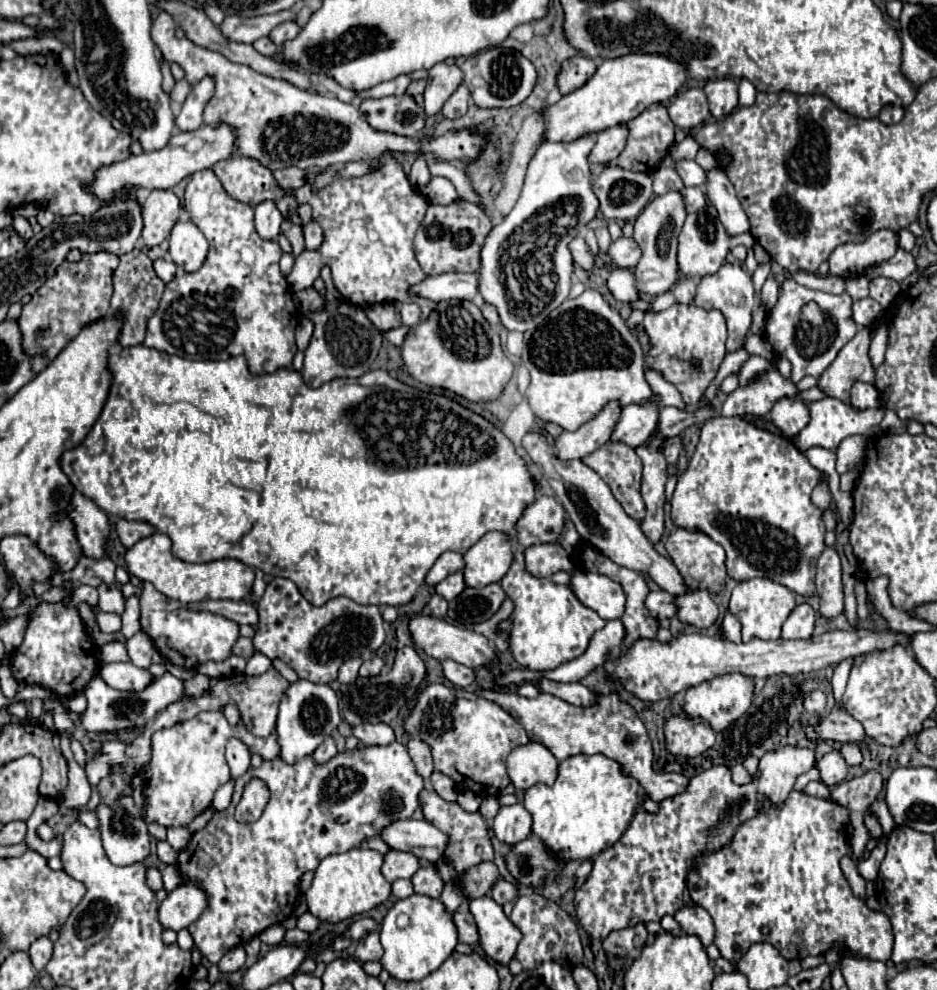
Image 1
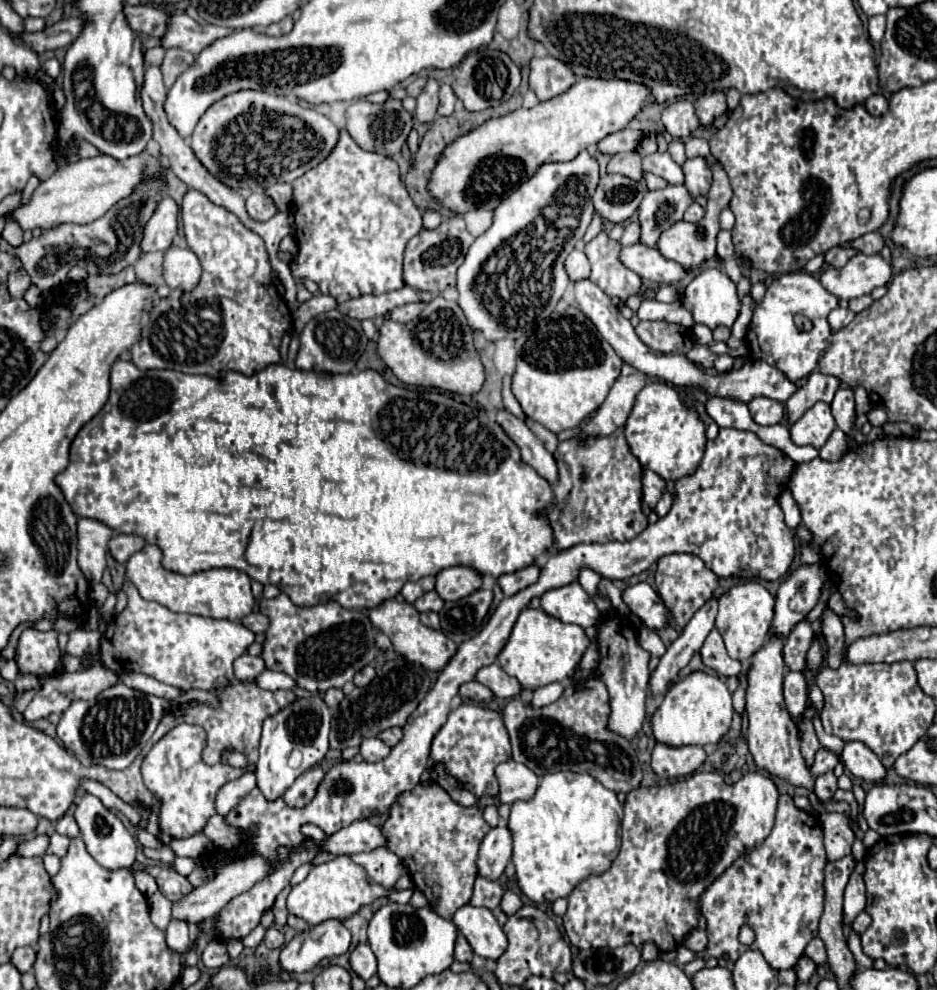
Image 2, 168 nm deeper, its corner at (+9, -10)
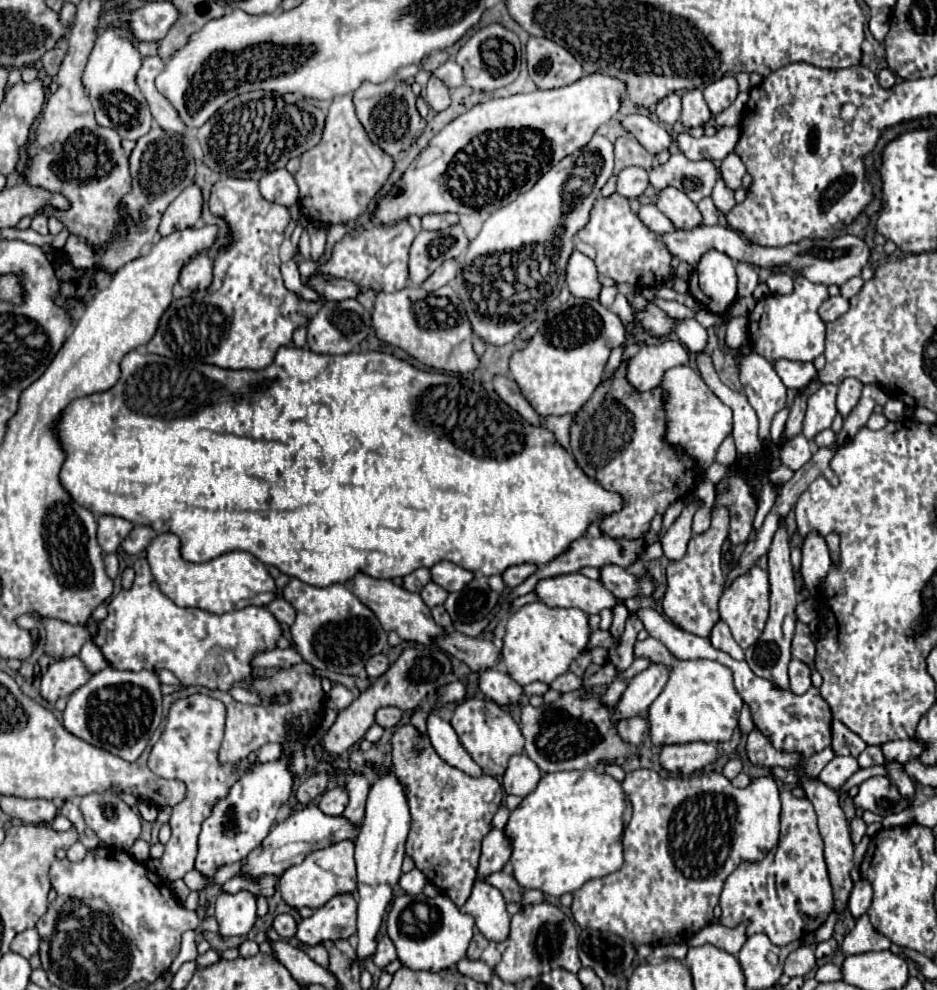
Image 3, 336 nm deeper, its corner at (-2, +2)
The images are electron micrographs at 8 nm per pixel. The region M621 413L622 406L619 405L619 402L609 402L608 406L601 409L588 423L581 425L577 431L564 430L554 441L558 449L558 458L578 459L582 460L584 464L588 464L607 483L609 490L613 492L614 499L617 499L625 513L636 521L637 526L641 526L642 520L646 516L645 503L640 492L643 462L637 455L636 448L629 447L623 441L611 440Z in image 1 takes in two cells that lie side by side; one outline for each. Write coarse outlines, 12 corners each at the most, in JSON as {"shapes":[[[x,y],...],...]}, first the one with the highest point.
{"shapes":[[[612,401],[577,431],[554,439],[558,458],[582,460],[610,441],[621,413]],[[610,440],[585,455],[625,513],[641,526],[643,462]]]}

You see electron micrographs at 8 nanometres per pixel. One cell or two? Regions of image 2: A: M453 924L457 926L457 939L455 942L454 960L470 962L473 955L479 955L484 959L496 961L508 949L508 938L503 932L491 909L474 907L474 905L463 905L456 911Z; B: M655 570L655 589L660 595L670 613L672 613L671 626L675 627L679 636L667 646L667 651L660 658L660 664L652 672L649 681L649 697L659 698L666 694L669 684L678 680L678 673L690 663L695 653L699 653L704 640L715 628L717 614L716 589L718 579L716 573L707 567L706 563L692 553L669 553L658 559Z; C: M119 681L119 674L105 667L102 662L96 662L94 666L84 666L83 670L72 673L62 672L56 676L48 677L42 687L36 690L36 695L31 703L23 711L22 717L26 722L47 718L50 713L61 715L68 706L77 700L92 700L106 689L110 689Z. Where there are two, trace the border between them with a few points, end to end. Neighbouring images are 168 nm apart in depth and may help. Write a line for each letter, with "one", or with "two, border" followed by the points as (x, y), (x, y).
A: two, border (457, 932), (466, 939), (474, 953)
B: two, border (715, 596), (708, 600), (689, 619), (679, 634)
C: one

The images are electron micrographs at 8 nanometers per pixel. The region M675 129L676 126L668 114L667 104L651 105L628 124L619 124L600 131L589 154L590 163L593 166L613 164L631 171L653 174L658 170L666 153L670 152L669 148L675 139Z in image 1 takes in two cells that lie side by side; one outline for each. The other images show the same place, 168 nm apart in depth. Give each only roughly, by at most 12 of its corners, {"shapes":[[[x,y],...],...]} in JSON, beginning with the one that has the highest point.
{"shapes":[[[667,104],[629,121],[625,150],[610,164],[653,174],[676,126]],[[628,124],[600,131],[589,154],[593,166],[625,150]]]}

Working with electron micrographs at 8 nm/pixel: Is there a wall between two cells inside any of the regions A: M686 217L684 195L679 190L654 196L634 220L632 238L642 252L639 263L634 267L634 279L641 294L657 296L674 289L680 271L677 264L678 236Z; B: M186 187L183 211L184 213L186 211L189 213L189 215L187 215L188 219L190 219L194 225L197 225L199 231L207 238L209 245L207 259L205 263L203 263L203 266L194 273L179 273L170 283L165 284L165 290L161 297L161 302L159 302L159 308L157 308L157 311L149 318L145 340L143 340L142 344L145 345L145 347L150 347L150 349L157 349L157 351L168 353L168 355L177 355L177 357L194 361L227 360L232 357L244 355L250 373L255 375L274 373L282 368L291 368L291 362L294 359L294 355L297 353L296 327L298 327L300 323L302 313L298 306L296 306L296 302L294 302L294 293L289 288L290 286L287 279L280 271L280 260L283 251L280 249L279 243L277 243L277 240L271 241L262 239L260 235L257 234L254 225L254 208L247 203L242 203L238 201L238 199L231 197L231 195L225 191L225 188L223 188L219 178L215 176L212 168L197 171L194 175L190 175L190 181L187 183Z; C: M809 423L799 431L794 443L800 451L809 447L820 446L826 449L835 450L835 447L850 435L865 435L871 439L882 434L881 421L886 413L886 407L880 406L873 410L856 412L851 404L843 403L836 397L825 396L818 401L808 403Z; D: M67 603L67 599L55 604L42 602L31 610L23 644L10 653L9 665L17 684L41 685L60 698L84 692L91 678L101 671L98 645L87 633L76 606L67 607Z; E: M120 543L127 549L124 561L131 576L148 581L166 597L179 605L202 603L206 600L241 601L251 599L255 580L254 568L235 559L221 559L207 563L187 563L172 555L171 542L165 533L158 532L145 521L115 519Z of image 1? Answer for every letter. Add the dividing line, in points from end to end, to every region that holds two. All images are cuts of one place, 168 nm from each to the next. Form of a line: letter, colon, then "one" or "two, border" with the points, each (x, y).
A: one
B: one
C: one
D: one
E: two, border (156, 531), (141, 538), (127, 550)

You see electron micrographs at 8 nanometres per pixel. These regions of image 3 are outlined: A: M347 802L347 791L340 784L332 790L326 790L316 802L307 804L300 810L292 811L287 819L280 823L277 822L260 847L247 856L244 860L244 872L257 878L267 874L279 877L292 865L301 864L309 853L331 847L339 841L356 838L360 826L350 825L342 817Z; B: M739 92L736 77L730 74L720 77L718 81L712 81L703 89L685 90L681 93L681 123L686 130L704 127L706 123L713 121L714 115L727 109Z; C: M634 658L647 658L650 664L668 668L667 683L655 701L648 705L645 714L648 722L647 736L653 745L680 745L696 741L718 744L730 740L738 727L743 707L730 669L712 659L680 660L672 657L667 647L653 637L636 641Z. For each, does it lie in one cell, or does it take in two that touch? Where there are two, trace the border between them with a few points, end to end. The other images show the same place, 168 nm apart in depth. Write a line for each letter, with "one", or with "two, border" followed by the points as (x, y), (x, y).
A: two, border (316, 802), (318, 808), (326, 814), (341, 816)
B: two, border (702, 89), (704, 101), (713, 116)
C: one

